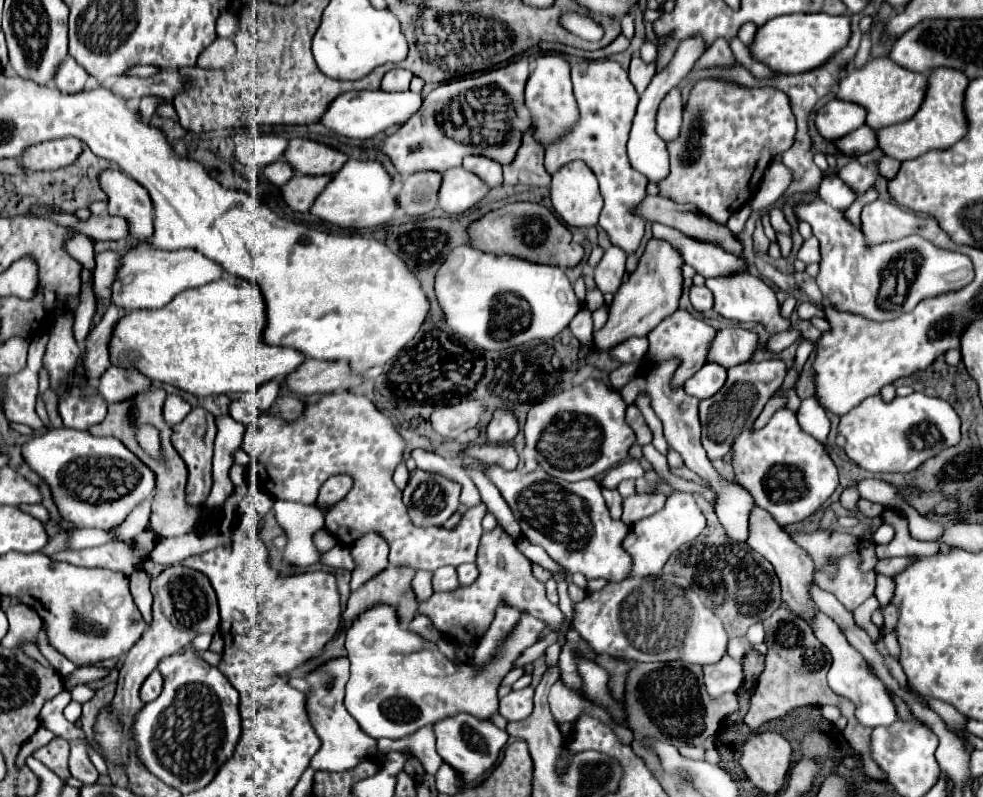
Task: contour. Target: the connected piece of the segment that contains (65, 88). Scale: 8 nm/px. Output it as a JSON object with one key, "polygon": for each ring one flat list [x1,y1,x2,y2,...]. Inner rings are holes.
{"polygon":[[67,57,67,59,61,63,59,71,55,73,53,83,55,83,55,87,57,87,59,91,63,91,63,93,79,93,79,91,85,89,87,79,89,79,89,73,87,73,83,67,79,67,79,65,75,63,75,59]]}

